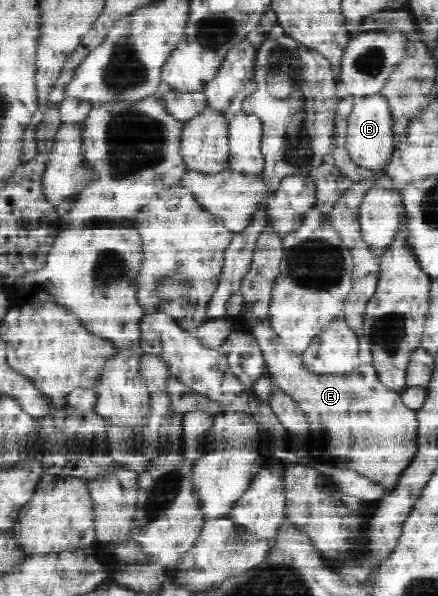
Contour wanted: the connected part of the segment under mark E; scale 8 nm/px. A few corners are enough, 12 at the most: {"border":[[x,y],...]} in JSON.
{"border":[[253,324],[277,385],[331,460],[391,491],[417,451],[416,410],[372,364],[318,374]]}

